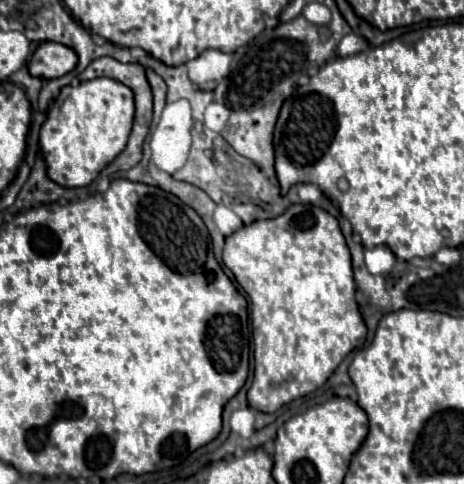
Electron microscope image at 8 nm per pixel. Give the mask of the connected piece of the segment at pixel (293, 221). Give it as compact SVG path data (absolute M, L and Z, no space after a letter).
M294 204L274 220L242 226L226 238L224 266L250 296L254 330L254 380L248 390L252 410L272 414L284 404L318 390L338 364L366 342L366 324L354 300L356 284L352 278L350 252L338 228L338 220L318 206Z

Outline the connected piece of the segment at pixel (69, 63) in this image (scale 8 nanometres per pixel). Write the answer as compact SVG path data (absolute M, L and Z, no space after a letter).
M42 42L28 62L28 72L36 78L52 80L74 70L76 62L78 56L72 48L56 42Z

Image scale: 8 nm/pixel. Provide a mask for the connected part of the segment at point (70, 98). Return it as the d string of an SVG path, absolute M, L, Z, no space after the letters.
M94 78L78 86L64 86L48 110L48 118L40 128L40 148L46 162L48 178L64 188L88 186L124 148L132 130L134 94L124 84L112 78Z

